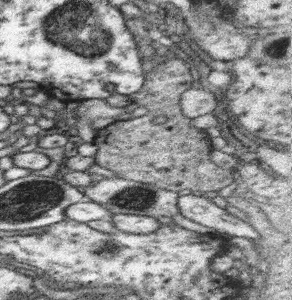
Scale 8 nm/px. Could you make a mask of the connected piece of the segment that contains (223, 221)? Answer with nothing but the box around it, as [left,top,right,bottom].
[177,193,261,242]

